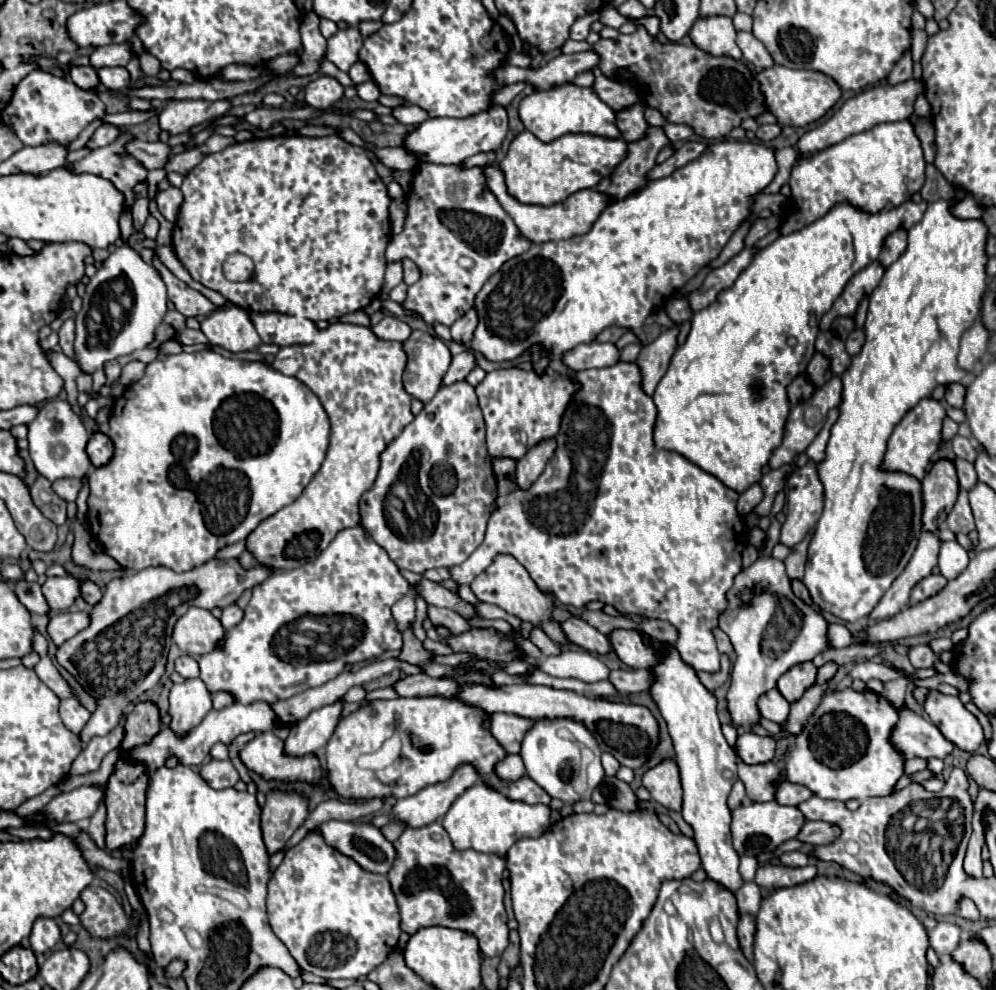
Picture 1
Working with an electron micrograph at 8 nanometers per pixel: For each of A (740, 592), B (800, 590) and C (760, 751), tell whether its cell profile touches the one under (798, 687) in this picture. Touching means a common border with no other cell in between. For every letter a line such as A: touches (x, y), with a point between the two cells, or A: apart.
A: touches (789, 668)
B: apart
C: apart

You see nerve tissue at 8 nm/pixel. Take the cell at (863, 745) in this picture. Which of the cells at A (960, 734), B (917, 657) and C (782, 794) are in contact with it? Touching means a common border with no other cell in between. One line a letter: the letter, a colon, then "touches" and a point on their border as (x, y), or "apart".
A: apart
B: apart
C: touches (800, 784)

